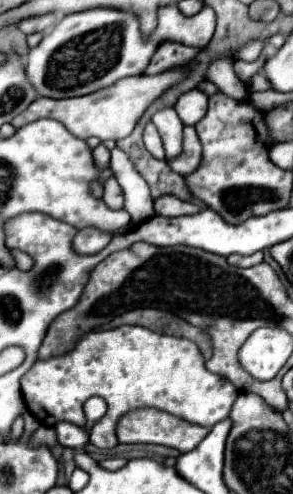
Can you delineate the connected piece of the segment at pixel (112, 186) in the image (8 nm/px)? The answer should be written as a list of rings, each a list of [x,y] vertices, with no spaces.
[[[109,177],[107,181],[103,181],[103,201],[113,207],[113,209],[121,209],[123,207],[123,195],[121,195],[121,187],[119,183]]]

